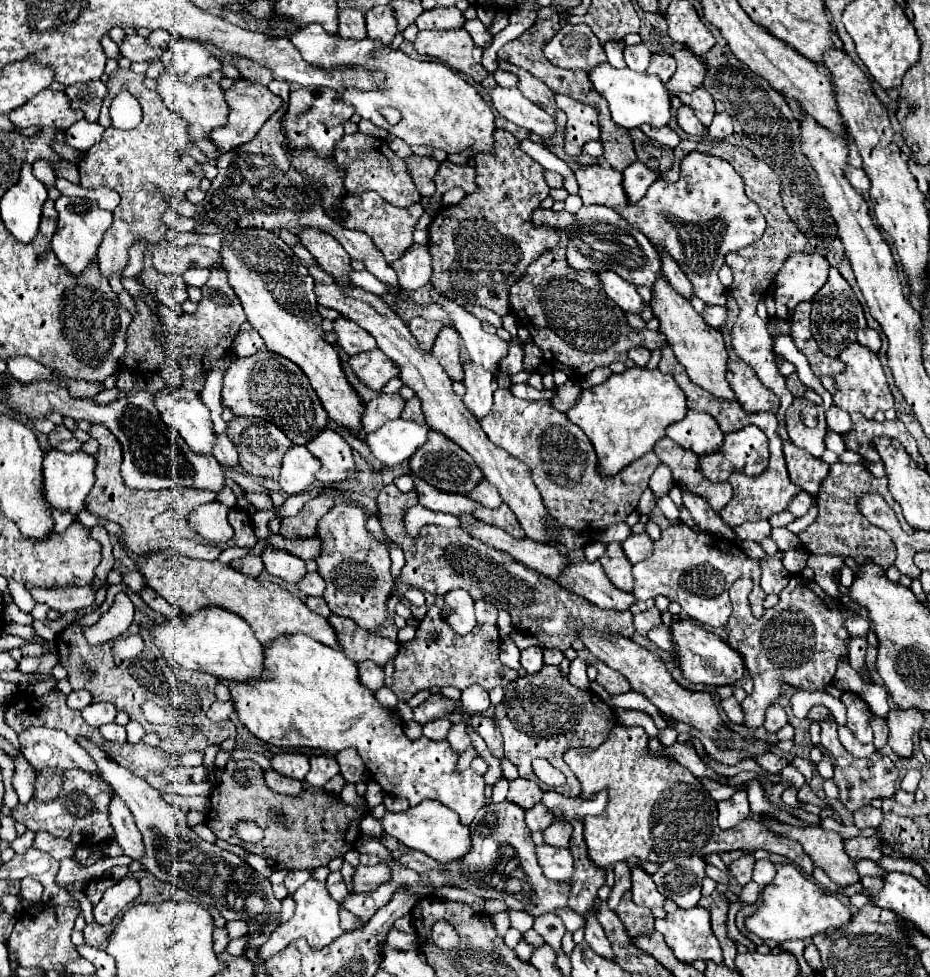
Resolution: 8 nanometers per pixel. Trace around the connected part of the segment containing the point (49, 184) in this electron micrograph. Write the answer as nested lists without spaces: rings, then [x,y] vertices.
[[[36,162],[32,168],[34,168],[34,176],[36,176],[48,190],[50,190],[50,188],[56,188],[58,176],[56,176],[56,172],[52,170],[50,164],[46,164],[46,162]]]

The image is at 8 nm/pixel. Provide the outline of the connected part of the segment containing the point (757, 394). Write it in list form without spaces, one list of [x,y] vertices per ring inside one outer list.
[[[728,294],[726,308],[728,308],[728,320],[720,328],[720,332],[724,334],[724,340],[726,340],[728,356],[730,356],[726,378],[728,378],[730,386],[734,388],[740,406],[746,412],[778,412],[778,408],[780,408],[778,396],[760,382],[754,368],[750,364],[746,364],[742,358],[738,358],[738,354],[734,352],[734,348],[730,344],[730,328],[738,316],[738,306],[730,294]]]

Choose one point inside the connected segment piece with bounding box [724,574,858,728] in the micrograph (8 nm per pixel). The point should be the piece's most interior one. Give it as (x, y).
(800, 642)

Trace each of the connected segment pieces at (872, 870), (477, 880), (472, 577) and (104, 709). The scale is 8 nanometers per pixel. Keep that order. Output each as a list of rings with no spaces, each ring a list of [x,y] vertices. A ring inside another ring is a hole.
[[[868,859],[856,860],[856,872],[860,874],[860,878],[864,876],[886,878],[888,874],[888,870],[884,870],[876,862]]]
[[[510,800],[480,808],[478,816],[470,824],[472,850],[466,854],[466,860],[446,864],[448,870],[442,874],[430,872],[422,876],[426,876],[426,880],[430,880],[434,888],[450,884],[450,886],[464,888],[486,900],[500,898],[506,902],[510,910],[522,910],[534,918],[546,912],[556,914],[556,910],[568,906],[570,884],[548,880],[544,876],[538,864],[536,844],[532,842],[532,834],[524,822],[524,816],[526,810]]]
[[[388,484],[378,494],[378,512],[380,524],[392,542],[398,542],[406,554],[406,566],[400,570],[396,586],[414,586],[422,592],[430,592],[434,596],[444,596],[448,590],[462,588],[474,600],[492,602],[498,610],[506,610],[512,616],[512,624],[518,632],[530,634],[538,638],[544,648],[568,650],[576,638],[576,632],[582,628],[592,628],[594,632],[618,632],[626,638],[632,638],[634,624],[630,612],[610,612],[600,610],[596,604],[588,604],[586,598],[566,592],[566,604],[560,602],[562,586],[552,582],[552,588],[546,584],[548,580],[514,560],[506,552],[500,552],[482,540],[472,538],[464,530],[446,532],[434,524],[422,526],[418,536],[410,536],[404,528],[404,514],[408,508],[418,504],[418,492],[400,492],[394,484]],[[588,606],[588,612],[586,612]]]
[[[92,702],[90,706],[86,706],[82,710],[82,718],[86,718],[92,726],[102,726],[108,722],[114,722],[118,710],[114,704],[106,704],[106,702]]]

